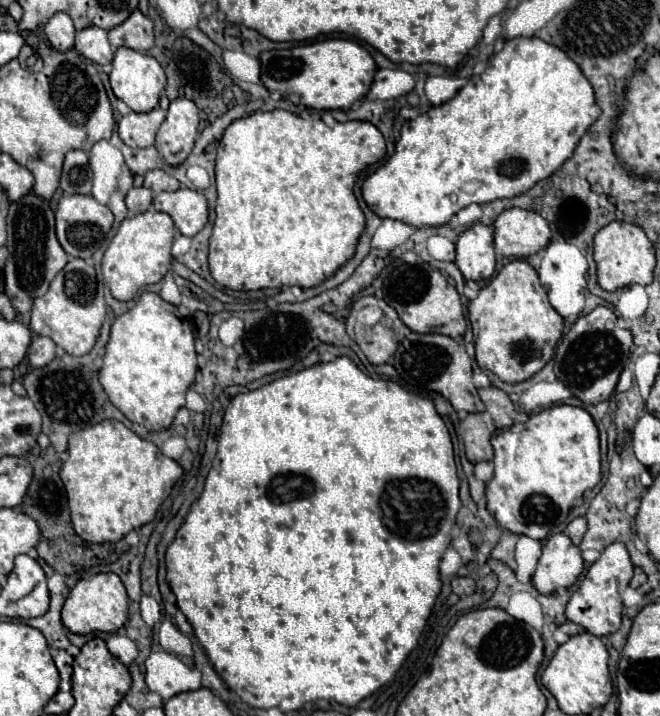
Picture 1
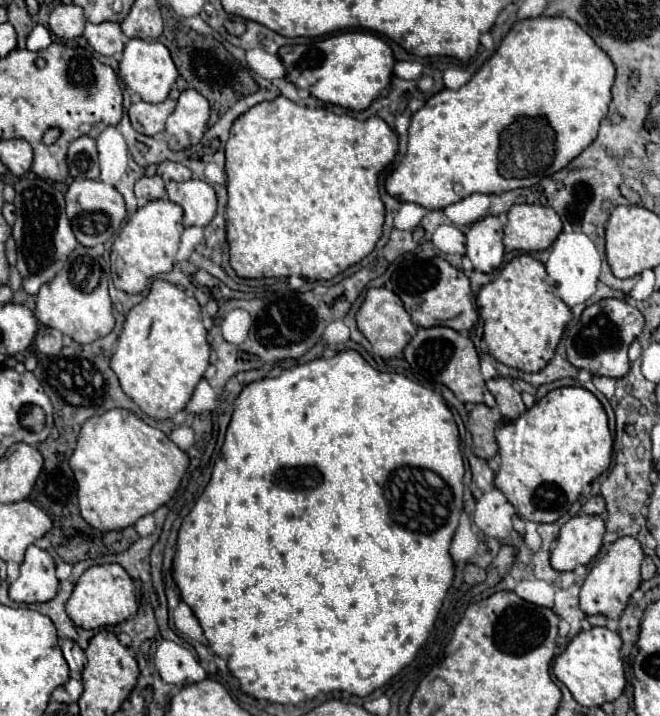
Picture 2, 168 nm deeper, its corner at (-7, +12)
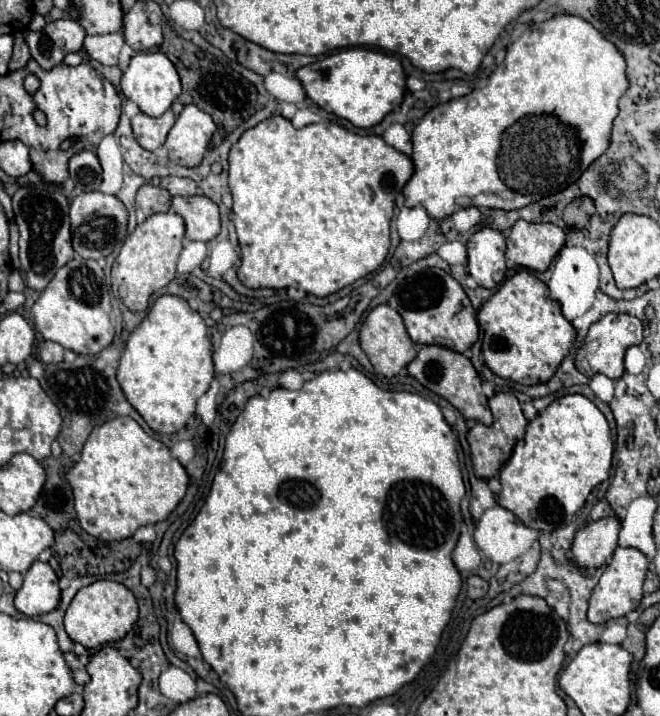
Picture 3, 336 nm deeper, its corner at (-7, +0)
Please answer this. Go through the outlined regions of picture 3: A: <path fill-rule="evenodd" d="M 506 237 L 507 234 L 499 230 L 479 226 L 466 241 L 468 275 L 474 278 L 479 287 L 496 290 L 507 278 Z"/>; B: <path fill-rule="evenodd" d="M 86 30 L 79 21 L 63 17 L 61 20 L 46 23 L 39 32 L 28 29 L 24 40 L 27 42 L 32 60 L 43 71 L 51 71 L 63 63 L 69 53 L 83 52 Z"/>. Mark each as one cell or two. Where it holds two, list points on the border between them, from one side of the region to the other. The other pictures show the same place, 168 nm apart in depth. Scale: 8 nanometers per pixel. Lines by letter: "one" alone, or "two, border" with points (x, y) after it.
A: one
B: one

